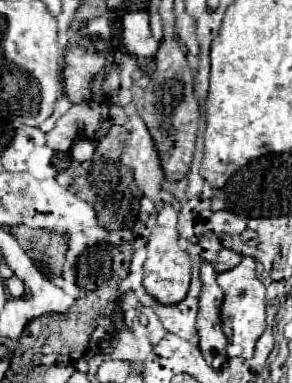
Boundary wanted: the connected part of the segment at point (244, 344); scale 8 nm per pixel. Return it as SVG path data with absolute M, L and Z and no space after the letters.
M243 257L243 261L237 267L219 273L217 283L225 293L223 307L221 307L223 333L227 335L231 345L241 349L243 359L251 359L255 351L255 343L265 331L265 285L255 277L255 259Z

